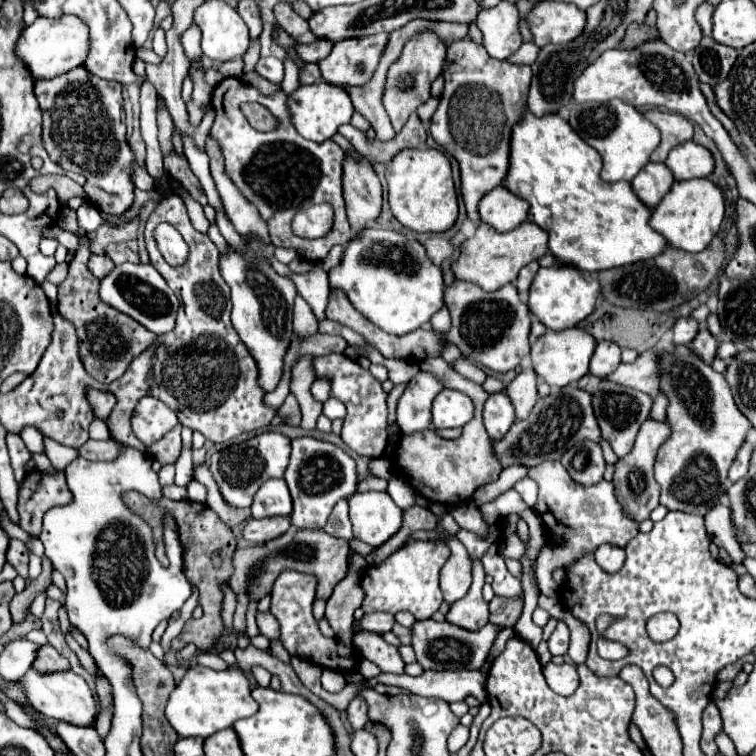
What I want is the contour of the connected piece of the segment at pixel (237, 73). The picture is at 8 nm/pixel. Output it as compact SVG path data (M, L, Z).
M234 59L234 61L230 61L230 63L222 63L220 67L218 67L218 71L224 75L224 77L242 77L242 73L244 73L244 61L242 59Z

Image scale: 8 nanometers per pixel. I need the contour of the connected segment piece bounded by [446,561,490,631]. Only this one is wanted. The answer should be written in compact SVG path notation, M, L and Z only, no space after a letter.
M476 561L472 565L472 573L474 573L474 581L472 581L470 591L466 593L464 599L458 599L450 607L450 611L446 615L446 621L448 623L454 623L458 627L476 631L476 629L480 629L480 627L484 627L488 623L490 609L488 609L488 603L482 597L482 585L484 585L484 569L482 569L482 563Z

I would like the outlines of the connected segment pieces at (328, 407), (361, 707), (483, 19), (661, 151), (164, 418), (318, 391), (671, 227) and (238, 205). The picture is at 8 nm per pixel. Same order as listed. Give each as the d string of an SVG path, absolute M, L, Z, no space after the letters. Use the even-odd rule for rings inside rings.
M328 399L324 403L324 413L328 413L330 419L336 419L336 417L344 417L344 405L336 399Z
M354 697L354 699L350 701L350 705L348 705L348 709L346 709L346 717L348 717L354 733L356 733L356 729L362 729L364 723L368 721L366 709L368 709L368 707L366 707L366 701L364 701L362 697Z
M500 1L496 7L480 9L476 25L484 35L484 49L494 59L508 59L522 45L514 3Z
M650 109L650 111L646 111L646 117L650 119L650 123L654 123L660 129L660 135L662 135L662 141L660 141L658 149L652 153L650 161L656 161L656 163L662 161L664 163L670 149L674 149L678 143L690 141L694 135L692 123L678 113L666 113L660 109Z
M156 397L140 399L132 415L132 431L146 447L162 439L176 423L176 413Z
M316 379L314 383L312 383L312 389L310 389L310 393L312 393L312 397L316 399L316 401L326 401L328 399L328 393L330 393L330 383L326 381L326 379Z
M690 179L676 181L672 185L668 195L654 207L650 227L660 235L664 235L668 245L688 253L700 253L718 233L722 219L724 219L724 197L720 187L716 187L710 179Z
M208 139L206 153L210 157L210 173L212 173L212 179L214 179L216 187L218 187L218 193L220 193L222 203L224 203L224 211L226 211L228 219L232 221L234 229L240 235L254 233L264 243L268 243L268 229L266 229L266 223L260 219L256 207L252 207L252 203L248 203L240 195L240 191L236 189L236 185L226 177L226 173L224 173L224 157L220 153L218 143L212 141L212 139Z

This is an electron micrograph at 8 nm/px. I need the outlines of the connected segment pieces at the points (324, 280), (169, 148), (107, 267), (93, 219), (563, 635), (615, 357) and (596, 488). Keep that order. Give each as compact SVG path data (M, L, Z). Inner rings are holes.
M314 265L312 271L304 273L304 275L294 275L292 277L298 293L304 297L304 301L312 307L312 313L316 315L318 321L326 319L326 305L328 305L328 295L330 295L330 287L328 287L328 275L320 265Z
M162 107L158 111L158 141L162 147L162 155L172 155L174 153L174 143L172 143L172 133L174 133L174 123L166 111L166 107Z
M92 255L88 261L88 269L98 277L104 279L104 275L108 275L108 271L112 271L114 261L108 255Z
M82 203L82 205L78 207L76 215L78 215L78 223L80 223L80 227L82 227L84 231L88 231L88 233L94 231L94 229L98 229L98 227L102 225L102 217L98 215L96 207L90 205L90 203Z
M558 621L554 633L548 639L548 649L550 649L552 655L566 655L566 651L568 651L568 635L570 635L568 625L564 621Z
M610 341L596 345L596 351L590 359L590 373L596 377L608 377L620 365L620 347Z
M544 461L536 467L530 467L528 475L538 483L538 501L536 511L544 517L548 533L558 537L558 543L544 545L537 558L536 578L542 594L549 597L559 597L560 587L552 578L552 571L566 565L568 561L580 557L584 551L594 551L602 543L612 543L624 547L630 539L638 535L636 519L628 519L624 515L624 507L616 499L614 485L608 481L600 481L592 487L582 487L570 479L568 471L560 461ZM562 525L562 529L558 527Z

